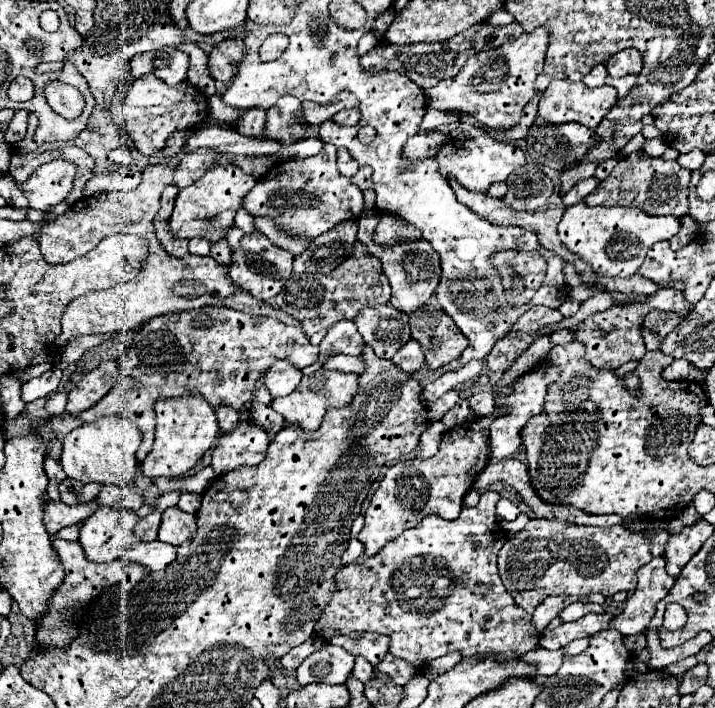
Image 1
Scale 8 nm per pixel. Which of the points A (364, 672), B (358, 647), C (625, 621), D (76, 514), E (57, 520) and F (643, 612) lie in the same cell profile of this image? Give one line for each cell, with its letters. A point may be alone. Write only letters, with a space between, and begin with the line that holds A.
A
B
C F
D E

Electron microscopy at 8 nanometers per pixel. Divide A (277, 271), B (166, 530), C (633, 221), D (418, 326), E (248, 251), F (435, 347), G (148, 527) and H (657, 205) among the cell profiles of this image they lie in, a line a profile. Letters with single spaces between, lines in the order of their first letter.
A E
B
C
D F
G
H

